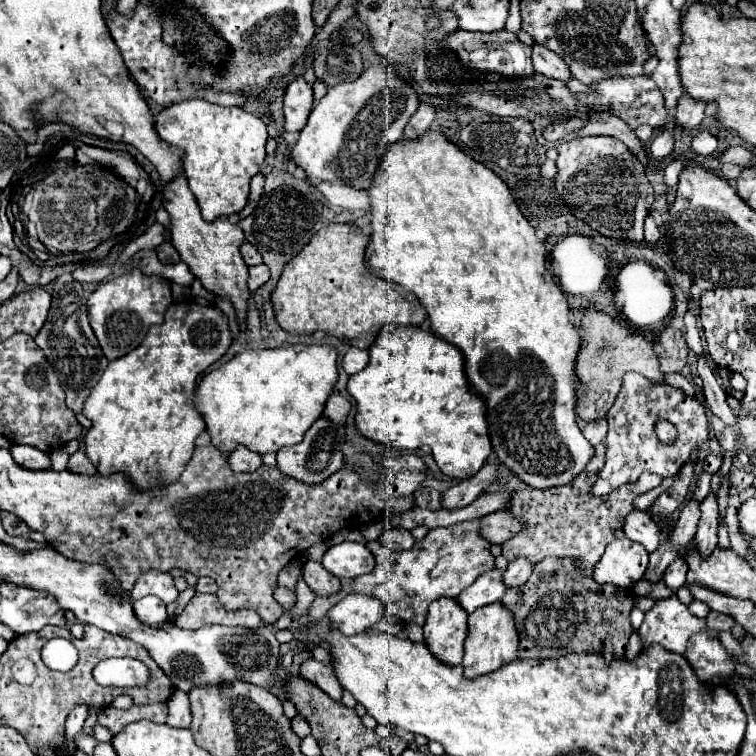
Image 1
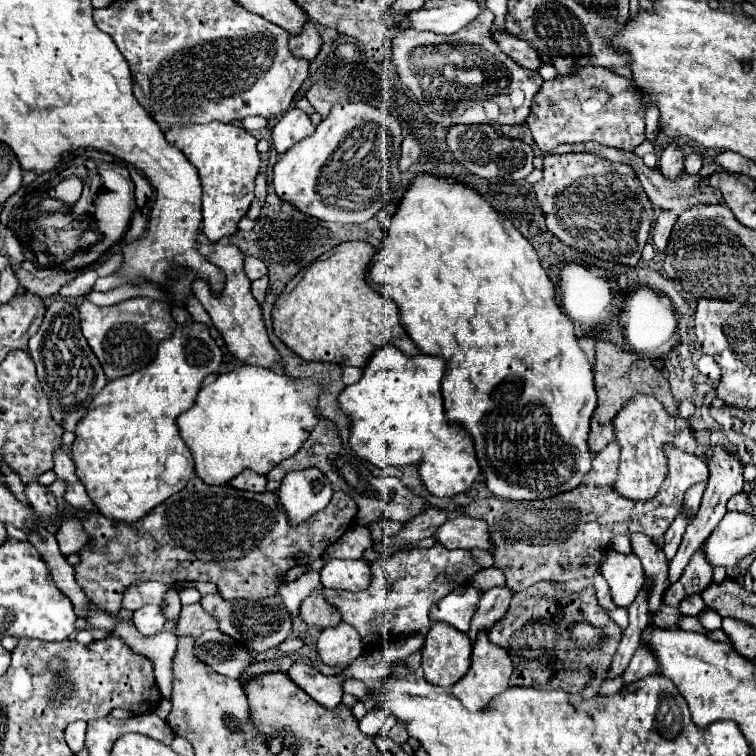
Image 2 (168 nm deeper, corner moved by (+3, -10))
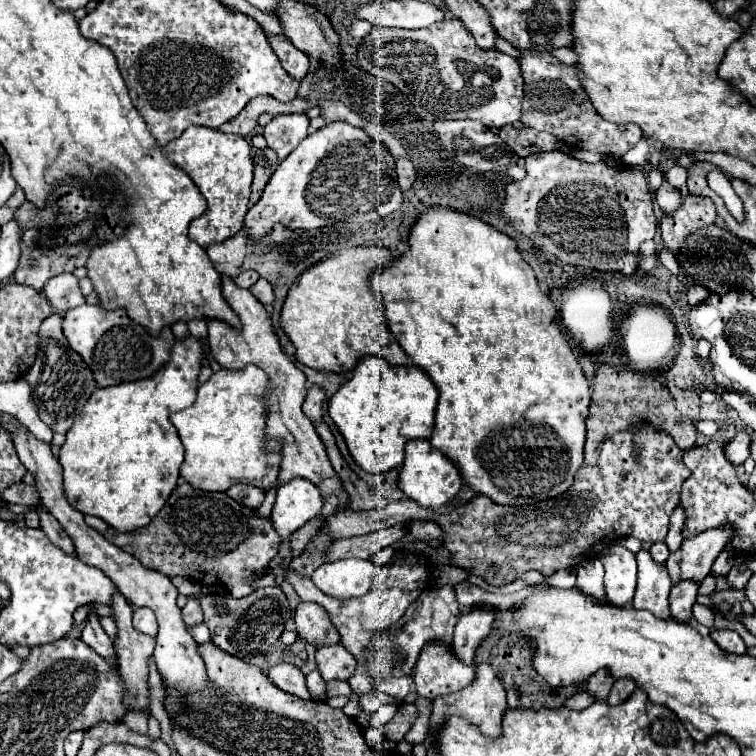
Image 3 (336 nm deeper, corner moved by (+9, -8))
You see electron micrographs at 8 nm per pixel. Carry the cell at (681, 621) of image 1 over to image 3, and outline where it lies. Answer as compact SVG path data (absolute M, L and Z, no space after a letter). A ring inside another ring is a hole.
M620 678L614 682L614 686L612 686L612 692L610 692L610 696L608 696L608 704L620 704L620 702L624 702L632 692L636 689L636 684L631 678Z

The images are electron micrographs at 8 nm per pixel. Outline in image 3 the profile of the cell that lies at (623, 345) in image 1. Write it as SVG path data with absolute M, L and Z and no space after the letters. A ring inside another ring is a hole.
M600 364L594 372L592 380L592 404L590 404L590 414L586 418L586 448L584 448L584 458L588 466L594 466L598 460L600 444L616 434L628 430L628 426L636 422L650 422L654 428L660 428L668 432L674 442L682 448L688 450L696 444L696 428L694 422L680 422L680 412L674 406L674 398L668 392L668 388L654 376L646 376L644 372L636 372L628 366L608 366Z

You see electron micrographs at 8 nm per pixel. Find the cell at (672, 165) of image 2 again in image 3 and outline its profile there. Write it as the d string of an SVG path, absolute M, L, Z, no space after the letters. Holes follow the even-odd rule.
M668 178L662 180L662 184L660 184L660 188L654 192L654 196L656 196L658 206L660 206L664 212L668 212L668 214L672 214L672 212L680 206L680 202L682 202L680 190L674 188L674 186L668 182Z

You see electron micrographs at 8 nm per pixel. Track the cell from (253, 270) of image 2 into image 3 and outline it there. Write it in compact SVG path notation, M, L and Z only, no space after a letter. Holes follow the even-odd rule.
M242 270L242 272L234 278L234 282L236 282L240 288L250 288L258 278L260 278L258 272L254 272L254 270Z

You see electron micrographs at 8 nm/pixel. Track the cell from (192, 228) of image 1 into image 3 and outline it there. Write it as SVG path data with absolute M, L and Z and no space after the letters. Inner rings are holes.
M222 274L222 294L226 298L226 302L232 306L232 310L238 314L242 330L236 330L234 326L216 320L216 318L208 318L208 344L210 350L214 354L214 358L218 360L218 364L222 368L230 368L230 370L238 370L244 368L246 364L256 364L260 366L272 382L274 394L268 398L268 438L282 438L282 464L280 464L280 476L278 480L284 484L296 476L306 478L310 482L314 482L320 492L324 496L332 496L336 494L340 500L340 506L348 506L348 494L344 492L338 474L334 472L324 444L314 428L314 424L304 416L302 412L302 404L306 398L306 376L302 374L302 370L298 370L288 356L282 352L278 336L272 330L272 322L270 322L270 314L266 312L266 308L252 296L250 290L244 290L240 286L236 286L236 282Z

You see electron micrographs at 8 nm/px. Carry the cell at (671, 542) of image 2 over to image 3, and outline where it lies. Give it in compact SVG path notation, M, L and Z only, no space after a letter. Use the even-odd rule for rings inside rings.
M656 542L656 544L652 544L652 546L650 546L650 554L652 554L652 558L654 558L656 562L664 564L664 562L666 562L666 558L670 556L670 550L668 550L666 542Z

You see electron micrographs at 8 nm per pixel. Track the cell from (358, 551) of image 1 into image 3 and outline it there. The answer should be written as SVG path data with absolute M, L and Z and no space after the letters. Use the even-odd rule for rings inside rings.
M348 558L324 562L314 570L312 580L324 594L346 600L364 596L370 590L376 572L378 568L370 560Z

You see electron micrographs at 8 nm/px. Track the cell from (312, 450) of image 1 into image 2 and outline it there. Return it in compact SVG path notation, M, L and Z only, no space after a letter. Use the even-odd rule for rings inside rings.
M316 468L288 472L278 490L278 498L290 526L302 524L312 514L326 508L332 494L332 484L326 480L326 476L322 476L322 472L316 472Z

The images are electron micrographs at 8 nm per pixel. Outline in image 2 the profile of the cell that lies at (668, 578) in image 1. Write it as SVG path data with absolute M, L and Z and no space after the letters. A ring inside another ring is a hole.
M708 446L704 456L706 456L706 464L710 468L710 478L708 478L708 484L706 484L706 490L702 496L698 516L694 516L694 520L688 524L688 528L682 536L680 548L678 548L676 556L670 560L670 582L676 582L682 576L692 554L702 546L702 540L706 540L706 536L710 536L710 532L716 528L716 524L726 514L726 500L730 500L730 496L734 496L734 492L742 492L742 486L744 486L744 476L742 476L744 466L736 454L728 452L724 446Z

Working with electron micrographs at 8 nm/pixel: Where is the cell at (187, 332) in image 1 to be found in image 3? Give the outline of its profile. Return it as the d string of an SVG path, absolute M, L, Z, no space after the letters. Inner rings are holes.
M188 334L184 340L174 342L170 350L170 362L156 370L156 374L136 382L96 388L92 392L90 400L84 404L84 410L76 416L76 422L66 432L66 442L58 454L58 460L64 468L64 492L76 510L98 516L120 532L142 528L152 520L152 516L156 516L174 490L178 470L184 462L184 446L168 416L194 404L202 358L204 350L200 340Z

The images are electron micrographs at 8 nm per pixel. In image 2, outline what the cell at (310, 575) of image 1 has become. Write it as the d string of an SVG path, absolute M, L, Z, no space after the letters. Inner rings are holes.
M318 588L302 602L300 618L308 626L318 626L318 630L334 628L342 622L342 618L338 616L338 610L334 606L326 604L326 600L322 600L322 594L320 594Z

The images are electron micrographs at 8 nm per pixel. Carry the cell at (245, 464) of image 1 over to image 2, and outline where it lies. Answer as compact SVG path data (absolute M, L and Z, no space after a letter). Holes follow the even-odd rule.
M246 470L246 472L238 474L236 478L232 478L230 486L238 488L238 490L248 490L248 492L264 492L266 490L266 478Z

